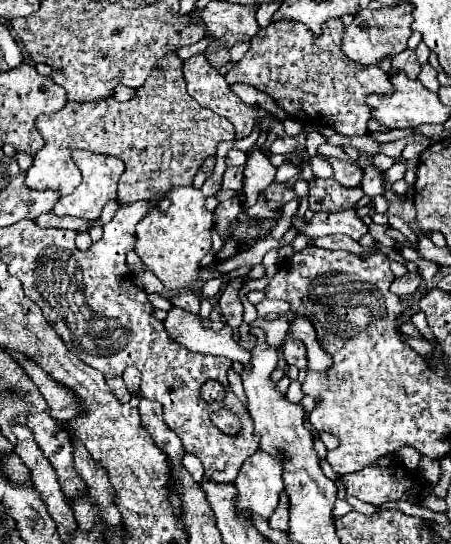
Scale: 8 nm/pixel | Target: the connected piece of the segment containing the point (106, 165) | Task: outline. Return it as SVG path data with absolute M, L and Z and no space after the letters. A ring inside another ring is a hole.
M75 150L73 152L73 162L77 164L77 168L83 174L83 182L79 184L79 188L73 194L59 198L51 212L55 216L73 216L73 218L85 218L85 220L99 218L103 206L109 200L117 198L117 180L123 174L125 164L119 158L115 158L115 156L95 154L95 152L89 152L89 150Z

